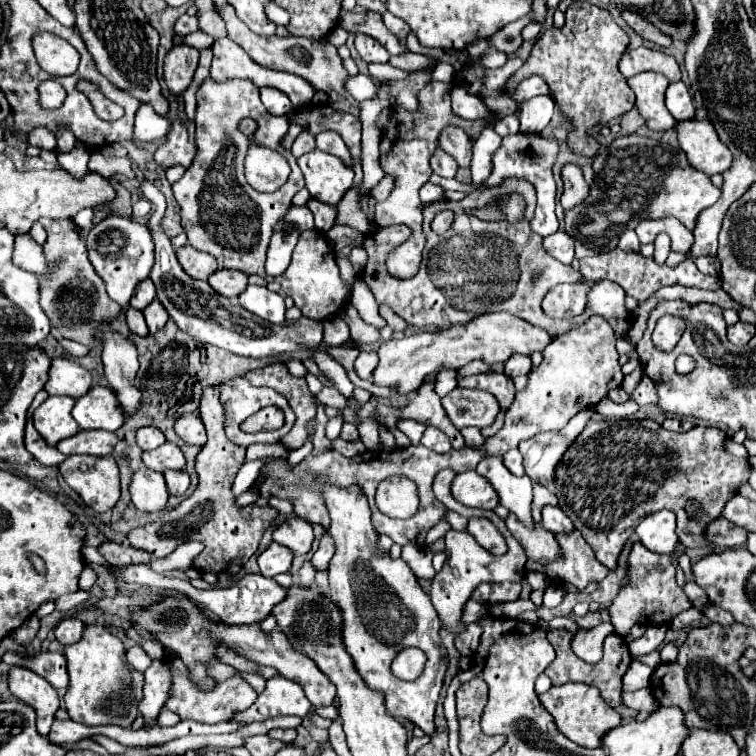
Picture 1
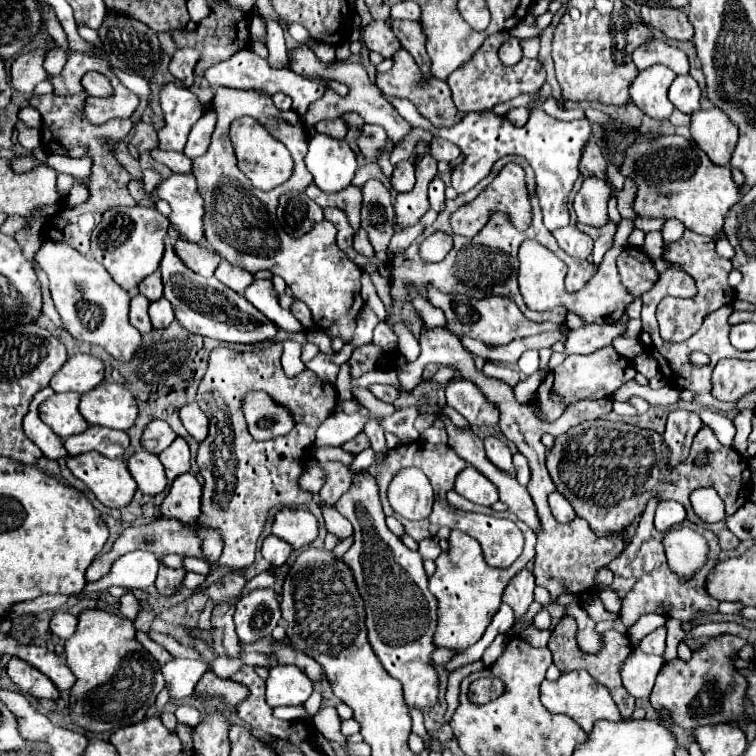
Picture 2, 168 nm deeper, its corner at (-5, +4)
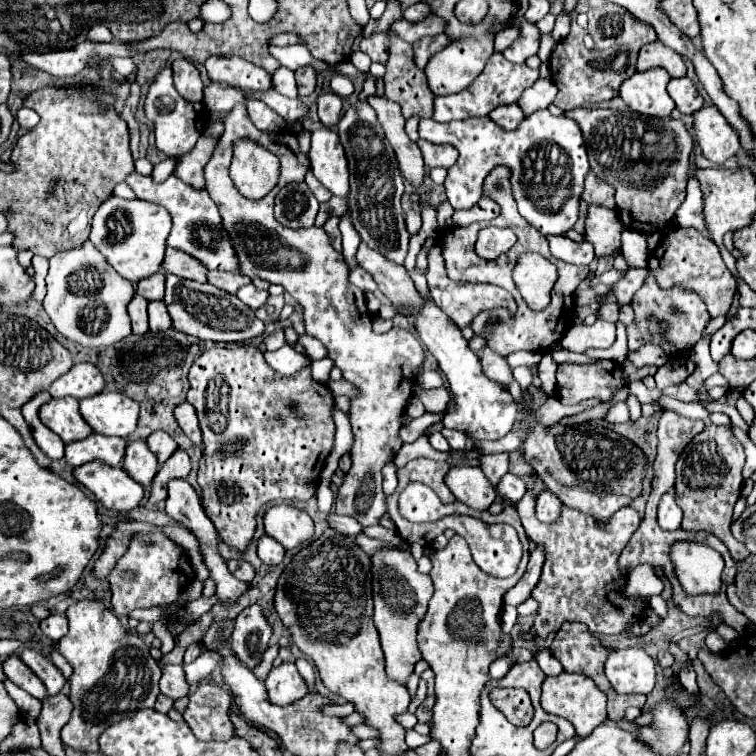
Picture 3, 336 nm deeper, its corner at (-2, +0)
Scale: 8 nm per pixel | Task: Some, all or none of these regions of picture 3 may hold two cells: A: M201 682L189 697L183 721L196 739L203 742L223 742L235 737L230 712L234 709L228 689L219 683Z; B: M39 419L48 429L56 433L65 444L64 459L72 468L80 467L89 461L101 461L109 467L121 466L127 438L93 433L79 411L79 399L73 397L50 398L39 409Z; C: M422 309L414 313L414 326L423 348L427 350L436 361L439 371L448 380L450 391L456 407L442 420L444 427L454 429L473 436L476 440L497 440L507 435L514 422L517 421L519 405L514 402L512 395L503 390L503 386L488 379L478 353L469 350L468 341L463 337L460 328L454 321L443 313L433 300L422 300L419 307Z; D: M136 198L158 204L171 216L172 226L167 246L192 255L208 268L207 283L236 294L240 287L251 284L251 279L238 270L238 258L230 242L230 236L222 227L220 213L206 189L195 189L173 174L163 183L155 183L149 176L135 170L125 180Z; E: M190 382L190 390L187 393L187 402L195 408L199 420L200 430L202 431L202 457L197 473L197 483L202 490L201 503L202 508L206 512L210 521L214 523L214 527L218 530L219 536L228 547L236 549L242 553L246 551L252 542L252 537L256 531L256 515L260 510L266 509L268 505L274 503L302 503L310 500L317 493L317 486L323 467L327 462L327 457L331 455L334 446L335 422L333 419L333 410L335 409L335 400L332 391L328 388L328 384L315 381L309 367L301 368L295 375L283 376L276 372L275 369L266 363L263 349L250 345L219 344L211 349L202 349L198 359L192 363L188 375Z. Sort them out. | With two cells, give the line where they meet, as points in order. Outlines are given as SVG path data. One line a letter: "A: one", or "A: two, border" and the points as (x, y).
A: one
B: two, border (92, 433), (84, 438), (71, 440), (65, 444)
C: one
D: two, border (208, 270), (213, 268), (237, 270)
E: one

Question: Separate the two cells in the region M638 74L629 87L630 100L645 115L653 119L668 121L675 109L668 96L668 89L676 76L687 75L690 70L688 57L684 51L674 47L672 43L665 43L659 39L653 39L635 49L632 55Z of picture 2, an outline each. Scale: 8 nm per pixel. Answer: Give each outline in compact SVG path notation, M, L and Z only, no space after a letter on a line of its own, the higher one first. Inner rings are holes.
M653 39L637 47L632 58L638 70L645 70L657 64L669 67L676 76L687 75L690 70L685 52L674 47L672 43L665 43L659 39Z
M660 64L638 70L629 87L630 100L645 115L668 121L675 109L669 99L668 89L675 78L676 74L669 67Z

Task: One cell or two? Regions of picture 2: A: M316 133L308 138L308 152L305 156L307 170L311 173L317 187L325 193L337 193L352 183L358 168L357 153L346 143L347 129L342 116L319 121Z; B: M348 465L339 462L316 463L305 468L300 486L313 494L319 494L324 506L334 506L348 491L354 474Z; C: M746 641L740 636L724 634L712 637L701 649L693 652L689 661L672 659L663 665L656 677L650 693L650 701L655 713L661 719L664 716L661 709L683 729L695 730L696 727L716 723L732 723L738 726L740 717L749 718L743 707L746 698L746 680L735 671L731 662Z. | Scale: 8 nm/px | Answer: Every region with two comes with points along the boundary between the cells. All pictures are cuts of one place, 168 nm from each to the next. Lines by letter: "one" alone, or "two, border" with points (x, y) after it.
A: two, border (316, 132), (322, 132), (329, 134), (333, 138), (345, 140)
B: two, border (318, 463), (325, 472), (325, 481), (318, 493)
C: one

